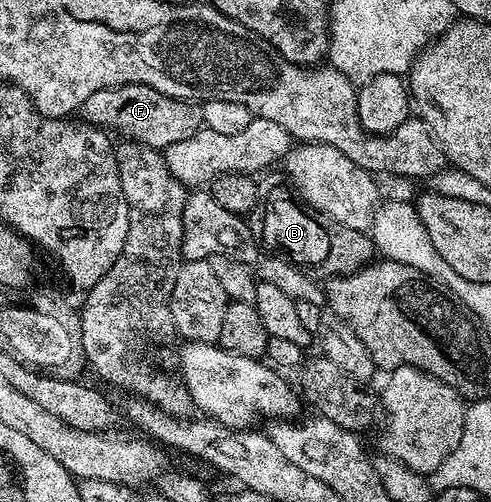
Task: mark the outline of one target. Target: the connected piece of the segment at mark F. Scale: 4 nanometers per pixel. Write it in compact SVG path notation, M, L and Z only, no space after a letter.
M116 85L113 89L94 91L94 95L80 106L78 113L84 116L81 118L87 124L95 125L97 129L121 133L121 138L161 151L170 147L170 143L190 139L190 135L198 132L204 124L199 104L171 97L149 85Z

